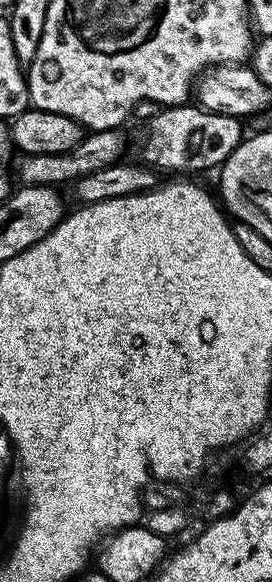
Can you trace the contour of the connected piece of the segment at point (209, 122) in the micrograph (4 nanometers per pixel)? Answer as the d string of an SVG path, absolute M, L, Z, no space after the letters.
M192 103L170 105L147 120L139 158L143 164L163 172L215 170L242 142L241 125L239 118L214 113Z

